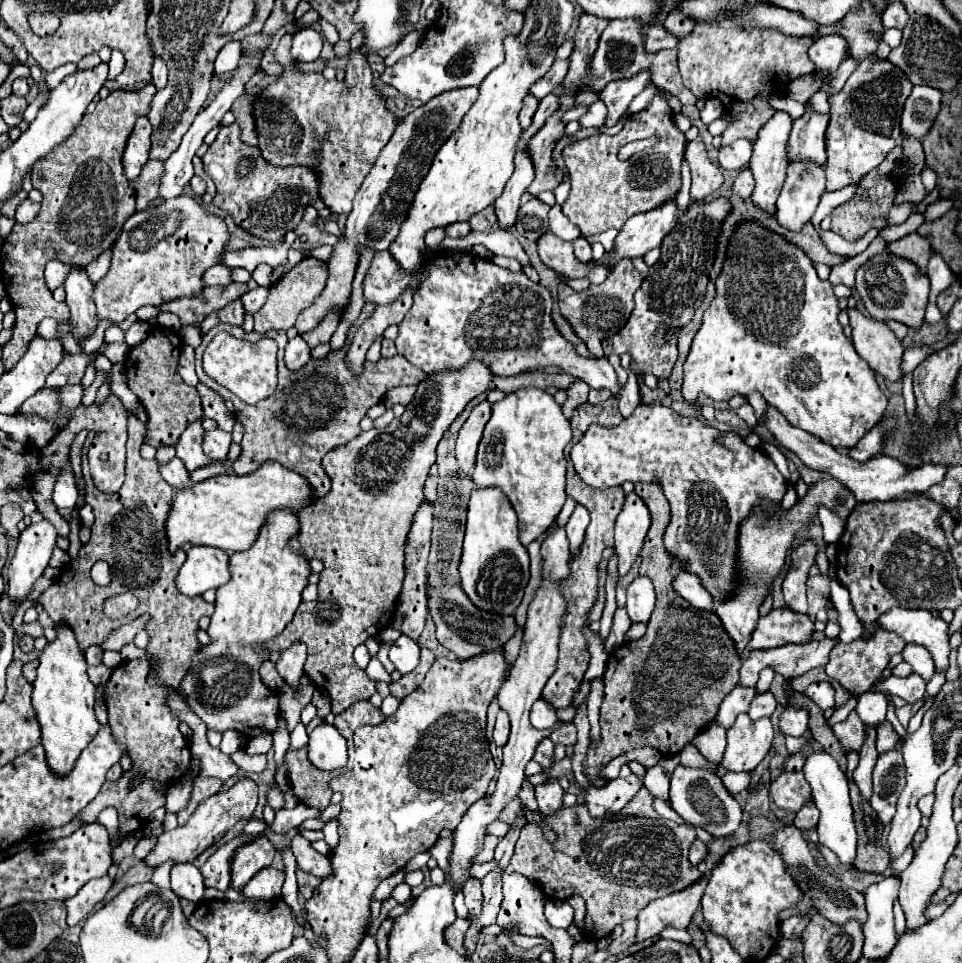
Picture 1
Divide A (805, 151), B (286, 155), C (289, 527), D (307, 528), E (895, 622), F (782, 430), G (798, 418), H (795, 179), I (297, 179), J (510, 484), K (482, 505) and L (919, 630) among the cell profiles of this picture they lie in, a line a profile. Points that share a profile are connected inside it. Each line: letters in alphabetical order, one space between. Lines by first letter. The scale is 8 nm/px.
A
B
C
D
E L
F
G
H
I
J
K

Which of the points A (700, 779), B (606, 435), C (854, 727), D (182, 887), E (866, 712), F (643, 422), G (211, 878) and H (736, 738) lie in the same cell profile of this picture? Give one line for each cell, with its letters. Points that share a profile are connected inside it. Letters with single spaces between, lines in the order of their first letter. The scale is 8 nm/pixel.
A
B F
C
D
E
G
H

